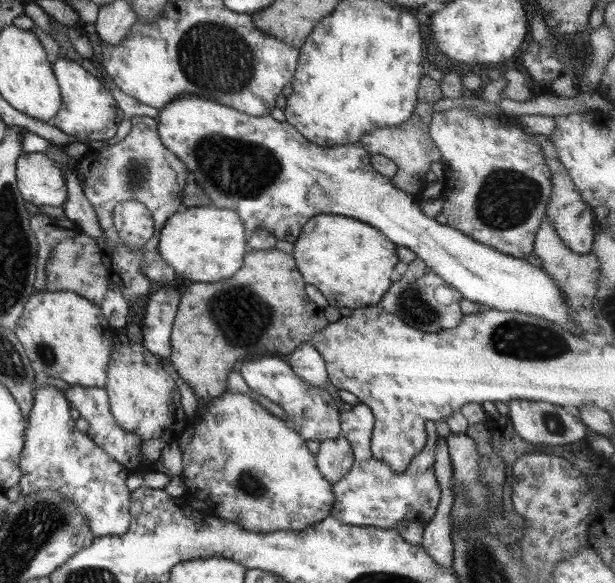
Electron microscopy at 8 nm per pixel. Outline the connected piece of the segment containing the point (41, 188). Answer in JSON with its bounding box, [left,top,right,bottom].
[16,153,68,208]

